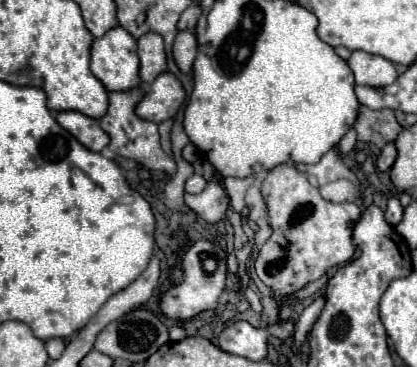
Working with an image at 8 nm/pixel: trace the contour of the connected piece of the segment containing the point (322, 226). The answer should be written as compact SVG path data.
M279 164L269 170L261 184L261 194L267 204L273 234L261 246L255 258L255 270L275 298L283 300L291 296L309 282L321 278L325 270L353 258L351 232L361 214L357 204L333 204L323 200L319 190L307 182L305 174L291 164Z

